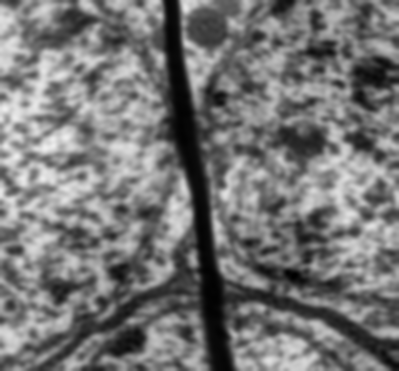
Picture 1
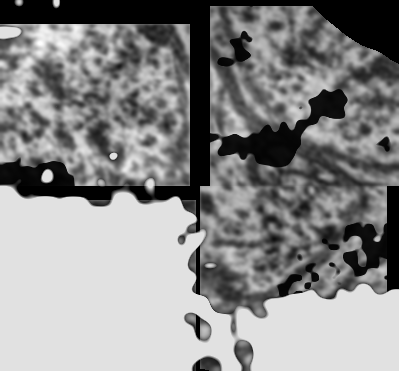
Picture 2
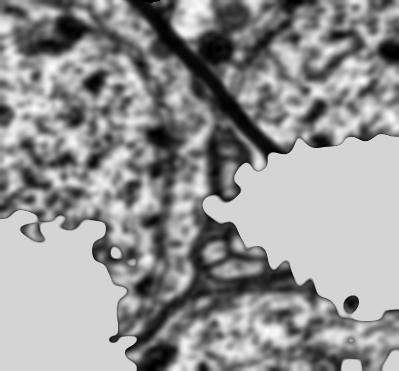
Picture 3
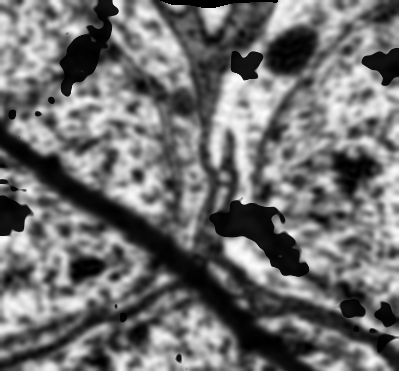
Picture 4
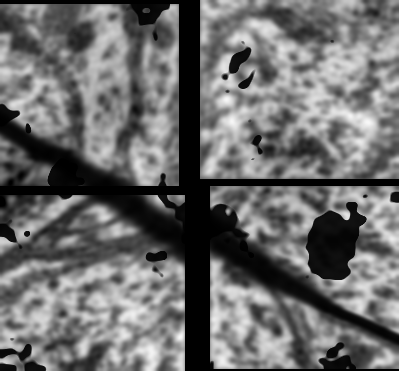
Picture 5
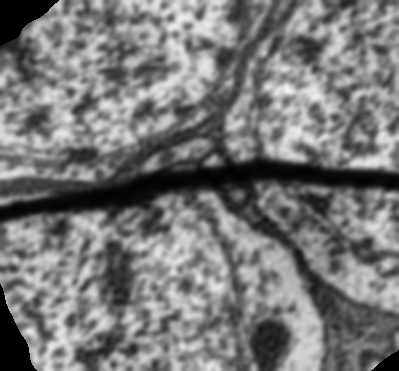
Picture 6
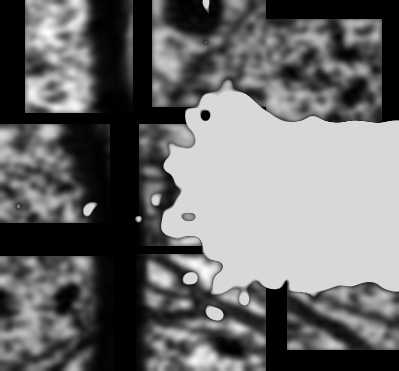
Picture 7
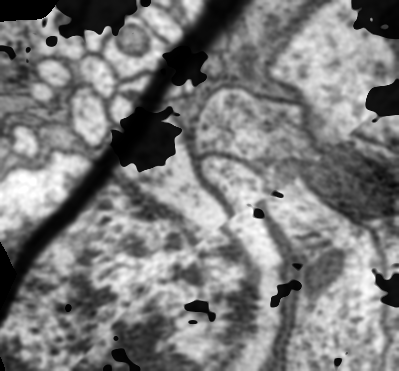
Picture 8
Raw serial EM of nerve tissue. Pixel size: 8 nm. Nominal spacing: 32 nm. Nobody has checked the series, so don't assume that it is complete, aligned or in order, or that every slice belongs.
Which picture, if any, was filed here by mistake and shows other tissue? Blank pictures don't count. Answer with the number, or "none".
8

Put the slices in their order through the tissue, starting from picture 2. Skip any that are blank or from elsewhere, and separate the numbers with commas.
2, 5, 3, 1, 4, 7, 6

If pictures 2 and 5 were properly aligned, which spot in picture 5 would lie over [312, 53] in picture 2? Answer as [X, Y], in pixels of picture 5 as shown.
[154, 335]

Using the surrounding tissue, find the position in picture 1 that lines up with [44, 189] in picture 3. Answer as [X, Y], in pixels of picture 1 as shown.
[7, 183]

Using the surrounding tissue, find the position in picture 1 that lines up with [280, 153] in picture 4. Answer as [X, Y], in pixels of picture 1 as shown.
[227, 118]

